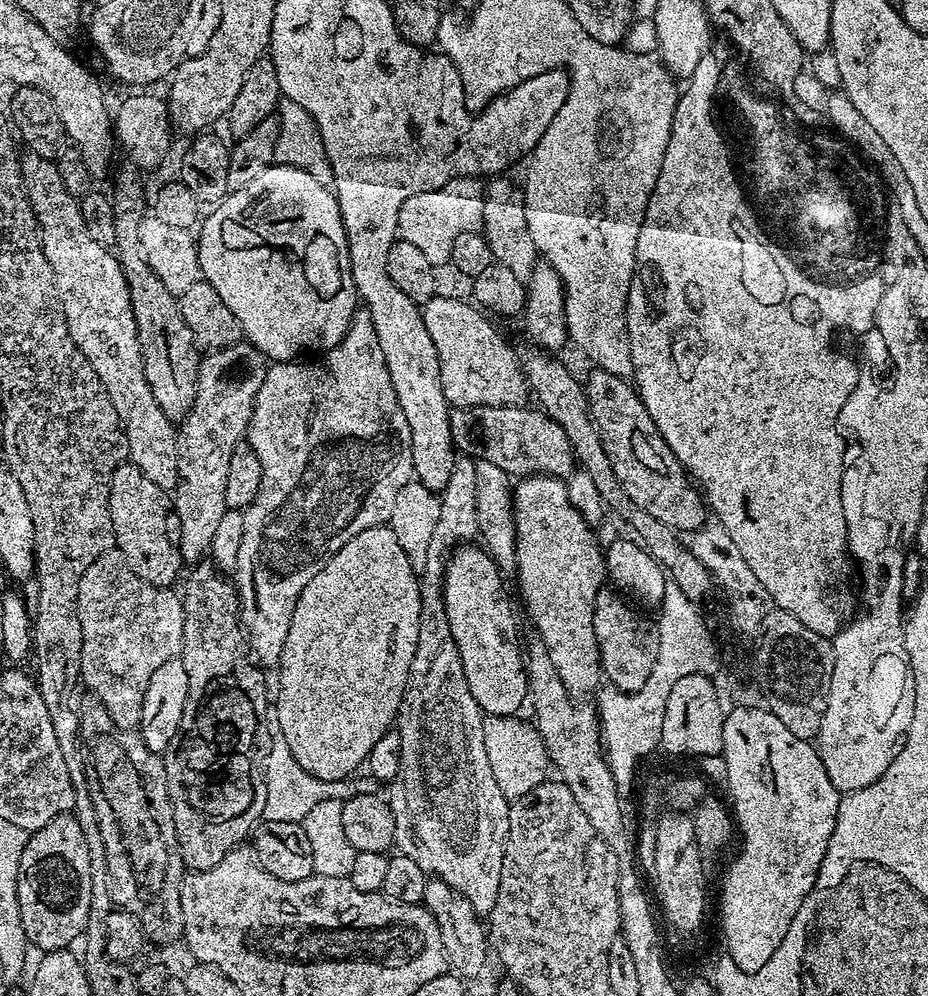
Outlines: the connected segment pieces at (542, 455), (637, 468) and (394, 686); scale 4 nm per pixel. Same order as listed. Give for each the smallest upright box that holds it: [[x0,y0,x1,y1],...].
[[471,405,575,479],[583,368,710,534],[274,526,420,780]]

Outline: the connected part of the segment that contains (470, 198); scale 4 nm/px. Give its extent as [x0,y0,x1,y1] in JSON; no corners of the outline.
[399,176,485,265]

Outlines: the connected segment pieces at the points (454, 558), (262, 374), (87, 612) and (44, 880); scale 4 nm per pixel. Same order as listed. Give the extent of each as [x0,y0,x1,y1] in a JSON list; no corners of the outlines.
[[444,546,529,716],[174,342,269,566],[78,550,184,730],[18,815,93,953]]

